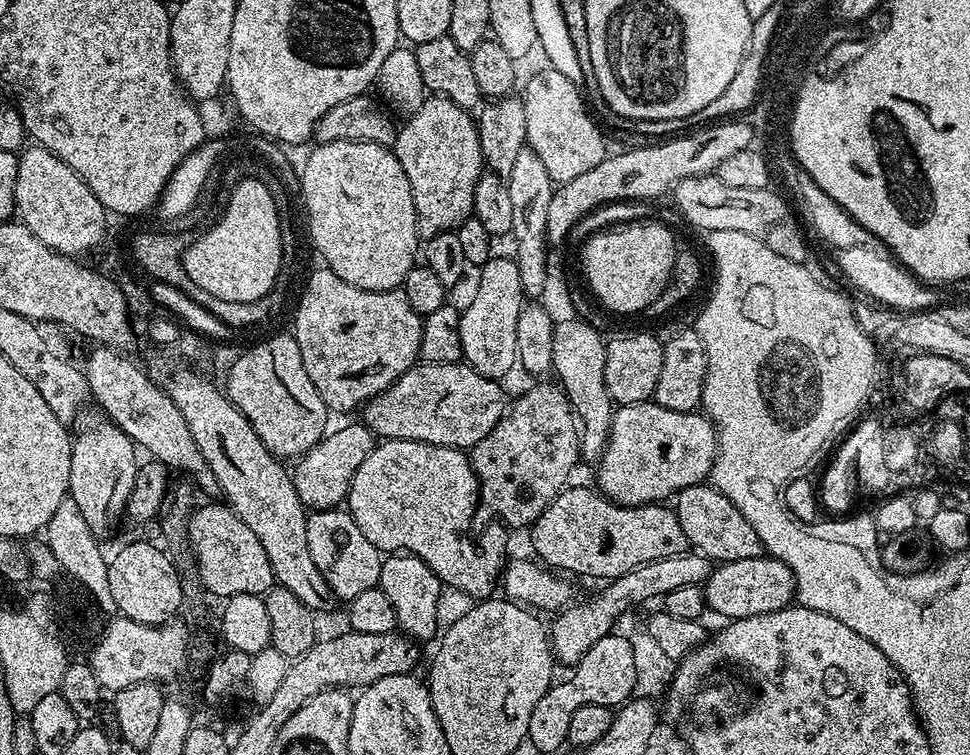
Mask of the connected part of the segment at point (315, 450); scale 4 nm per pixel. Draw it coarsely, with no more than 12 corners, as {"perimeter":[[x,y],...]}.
{"perimeter":[[362,422],[329,431],[291,469],[305,509],[347,501],[378,440]]}

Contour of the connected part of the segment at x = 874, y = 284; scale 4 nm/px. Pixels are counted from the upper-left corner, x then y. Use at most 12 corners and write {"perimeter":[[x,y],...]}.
{"perimeter":[[877,246],[835,253],[859,293],[891,311],[928,312],[937,289],[908,273]]}

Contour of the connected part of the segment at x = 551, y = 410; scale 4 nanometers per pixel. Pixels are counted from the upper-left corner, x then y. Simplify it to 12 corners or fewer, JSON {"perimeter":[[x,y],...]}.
{"perimeter":[[560,384],[526,389],[470,449],[479,507],[535,524],[582,460]]}

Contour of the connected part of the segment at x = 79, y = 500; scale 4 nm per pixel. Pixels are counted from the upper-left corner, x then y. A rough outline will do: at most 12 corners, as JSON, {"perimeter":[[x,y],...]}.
{"perimeter":[[101,418],[75,433],[68,496],[97,538],[126,516],[138,448]]}

